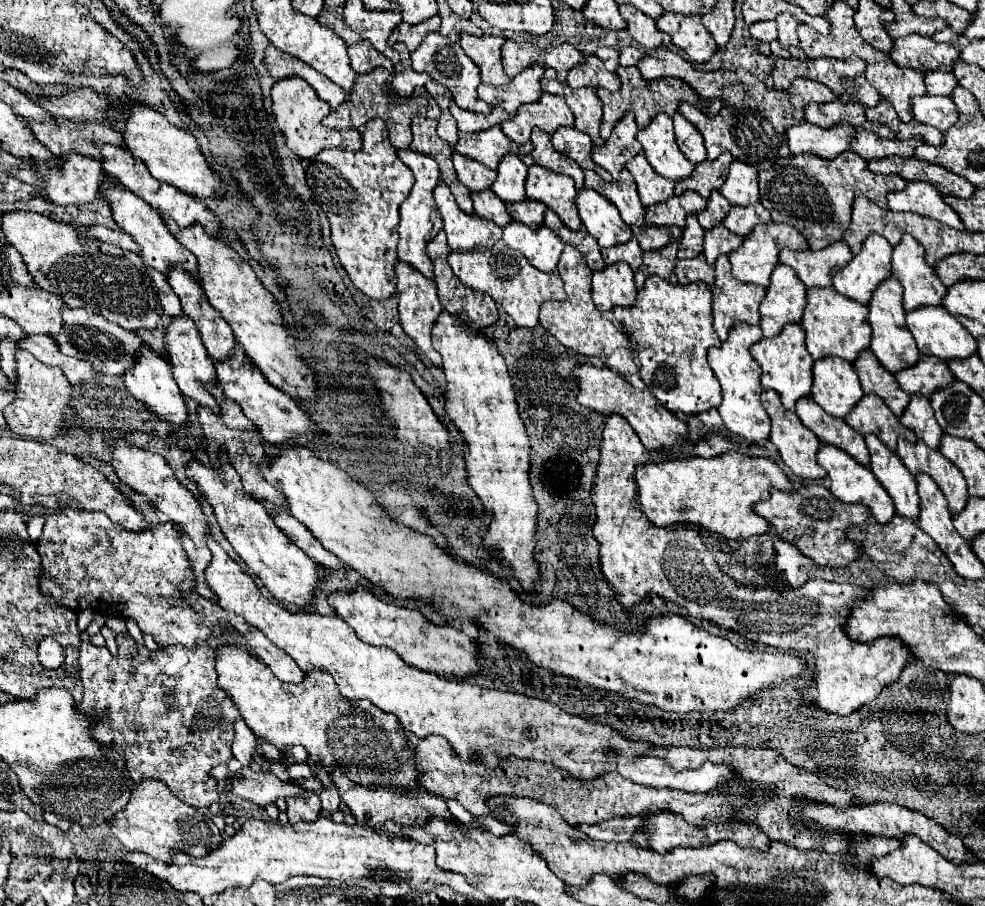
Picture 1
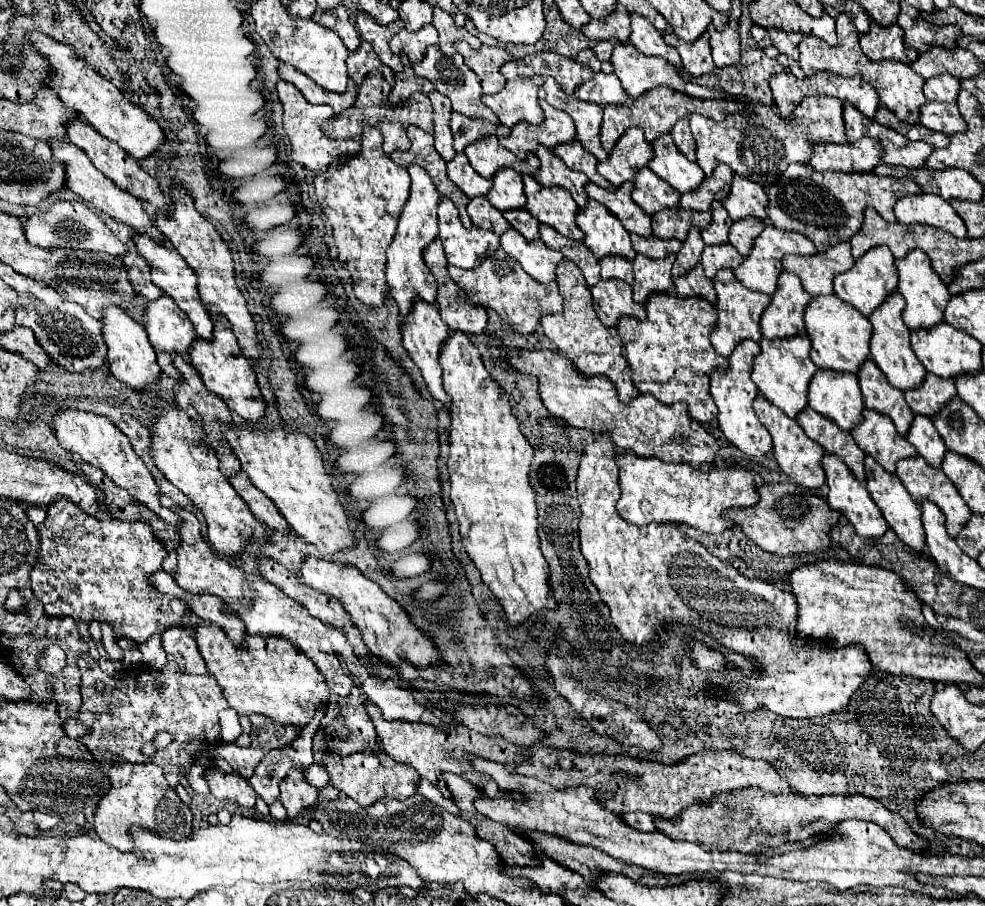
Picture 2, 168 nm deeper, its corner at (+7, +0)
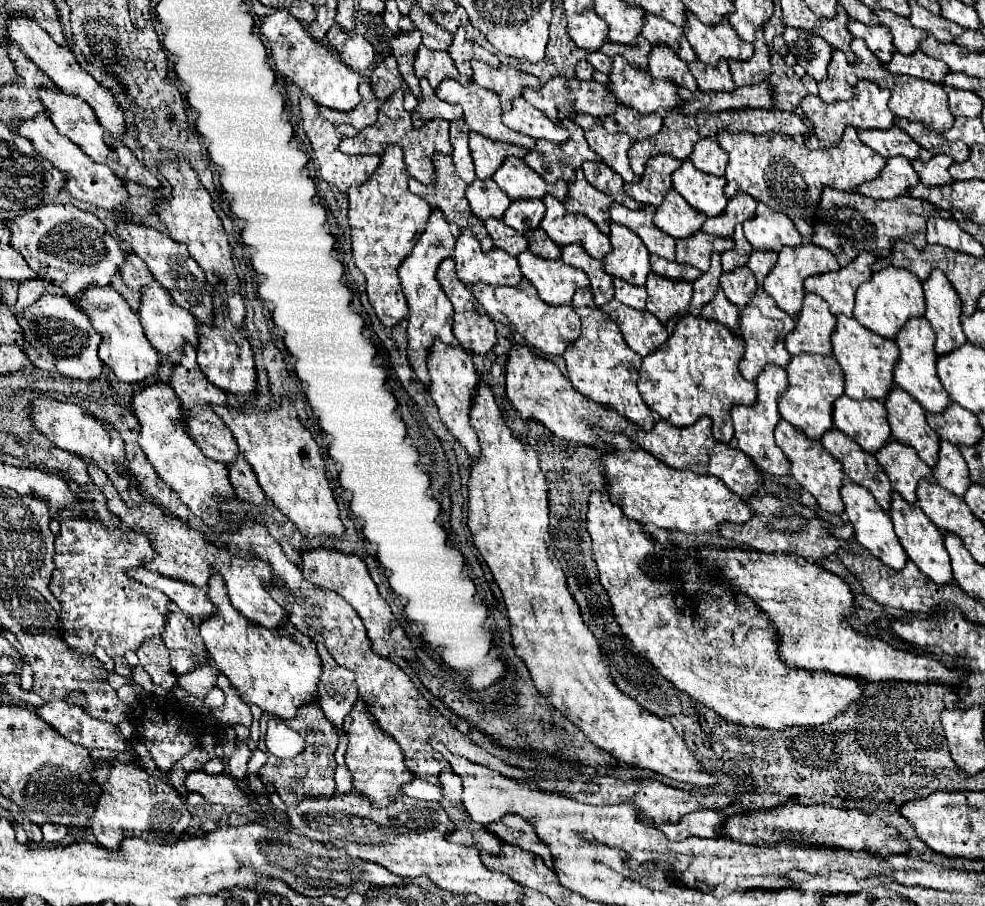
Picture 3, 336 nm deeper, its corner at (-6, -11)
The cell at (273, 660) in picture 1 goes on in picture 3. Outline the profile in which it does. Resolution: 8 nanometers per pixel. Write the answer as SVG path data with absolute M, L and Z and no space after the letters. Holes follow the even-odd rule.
M144 567L132 569L130 577L136 581L160 589L164 595L168 595L186 615L198 615L200 619L208 619L218 613L218 607L208 599L206 589L194 589L194 585L184 585L182 581L172 581L170 577L162 577L160 573L148 571Z

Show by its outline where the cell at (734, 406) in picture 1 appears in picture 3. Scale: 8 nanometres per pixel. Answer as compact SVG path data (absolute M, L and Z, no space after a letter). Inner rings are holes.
M766 365L762 369L762 373L756 377L756 387L758 387L758 397L752 405L738 405L738 407L732 407L732 411L730 411L738 449L742 453L746 453L764 473L788 475L790 463L788 463L786 455L782 453L782 449L774 443L774 427L780 421L778 393L782 393L782 389L786 389L786 371L778 365Z

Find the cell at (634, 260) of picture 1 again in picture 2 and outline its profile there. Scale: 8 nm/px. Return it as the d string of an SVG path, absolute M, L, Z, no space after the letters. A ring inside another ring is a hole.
M605 256L599 260L599 264L601 264L601 280L617 278L617 280L627 282L629 286L633 284L633 268L629 260L621 256Z

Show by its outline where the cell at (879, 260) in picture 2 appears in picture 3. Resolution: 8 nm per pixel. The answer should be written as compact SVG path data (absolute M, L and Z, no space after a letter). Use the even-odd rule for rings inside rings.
M886 267L882 271L876 271L870 281L862 283L856 291L856 307L854 307L854 319L858 319L860 325L866 329L894 339L898 329L906 323L910 317L922 317L926 305L922 301L922 281L914 277L908 269L898 267Z

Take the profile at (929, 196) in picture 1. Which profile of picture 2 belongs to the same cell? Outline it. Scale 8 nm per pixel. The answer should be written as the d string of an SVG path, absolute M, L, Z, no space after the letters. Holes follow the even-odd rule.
M917 194L901 198L895 206L899 224L925 224L953 234L955 238L967 238L967 228L957 212L937 194Z

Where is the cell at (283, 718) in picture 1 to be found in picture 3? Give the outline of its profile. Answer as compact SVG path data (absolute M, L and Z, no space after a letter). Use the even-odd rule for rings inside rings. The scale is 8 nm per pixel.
M212 573L208 581L208 597L218 605L218 613L200 625L200 637L210 659L218 671L230 679L244 703L258 705L262 711L280 719L294 719L300 707L318 703L322 663L318 661L316 643L292 625L274 631L252 625L232 607L226 585L218 573Z

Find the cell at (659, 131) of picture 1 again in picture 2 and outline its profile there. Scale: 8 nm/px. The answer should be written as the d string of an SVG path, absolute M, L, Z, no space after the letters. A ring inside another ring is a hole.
M663 134L661 138L657 138L653 144L653 160L649 162L649 168L663 178L665 182L669 182L675 190L679 190L681 194L685 192L693 192L695 188L701 186L701 182L705 180L703 170L687 160L675 146L671 134Z

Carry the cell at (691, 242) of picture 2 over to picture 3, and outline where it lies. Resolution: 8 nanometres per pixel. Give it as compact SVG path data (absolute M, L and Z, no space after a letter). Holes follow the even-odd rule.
M712 253L712 261L710 261L710 269L700 275L696 281L692 281L694 287L694 295L692 295L692 307L700 309L702 305L706 305L716 289L718 289L718 277L722 273L722 265L720 265L720 253Z

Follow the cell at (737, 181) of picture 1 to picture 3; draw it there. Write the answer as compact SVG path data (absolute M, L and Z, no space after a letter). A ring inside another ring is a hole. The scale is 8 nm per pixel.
M756 203L756 213L750 221L744 221L744 235L750 241L750 245L754 249L770 249L770 251L780 251L784 245L802 245L804 239L798 233L798 229L794 227L794 223L790 221L790 217L786 213L774 211L764 203Z

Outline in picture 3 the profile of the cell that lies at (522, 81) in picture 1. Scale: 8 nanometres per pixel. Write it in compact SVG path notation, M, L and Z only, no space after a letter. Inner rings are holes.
M524 97L514 99L512 109L502 115L502 123L534 139L548 139L554 143L568 139L568 131L562 123L552 121L540 109L534 109L534 105L530 105Z

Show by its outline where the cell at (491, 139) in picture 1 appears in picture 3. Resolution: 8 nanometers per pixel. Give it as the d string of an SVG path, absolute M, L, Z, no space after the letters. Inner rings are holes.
M518 157L504 159L504 163L492 175L492 179L496 181L498 187L502 187L502 191L512 201L516 201L516 199L530 199L530 197L542 199L544 193L552 193L560 201L564 201L564 197L566 197L566 181L560 179L554 185L546 183L546 181L542 181L542 177L538 173L534 173Z

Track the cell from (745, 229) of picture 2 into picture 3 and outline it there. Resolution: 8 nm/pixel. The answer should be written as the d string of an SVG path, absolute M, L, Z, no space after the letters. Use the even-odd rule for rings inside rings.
M758 249L752 251L752 255L750 255L750 259L748 259L746 265L752 269L752 273L754 273L758 285L764 281L766 273L774 267L776 257L778 257L776 251L758 251Z

